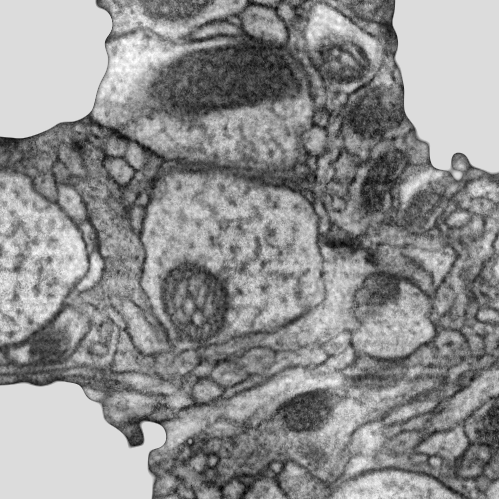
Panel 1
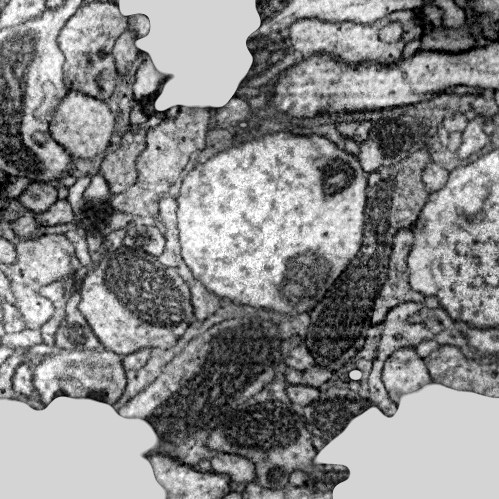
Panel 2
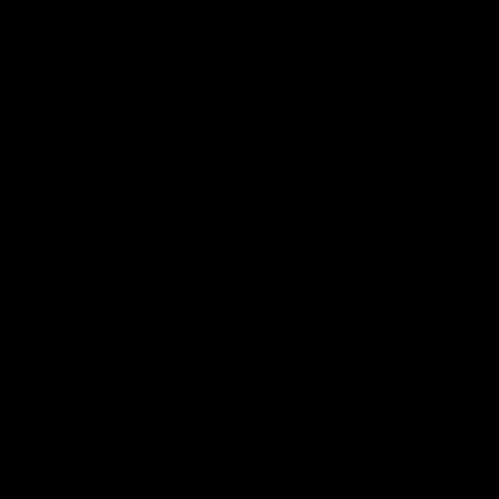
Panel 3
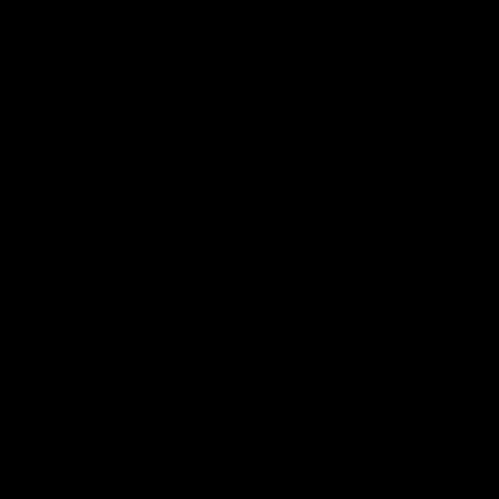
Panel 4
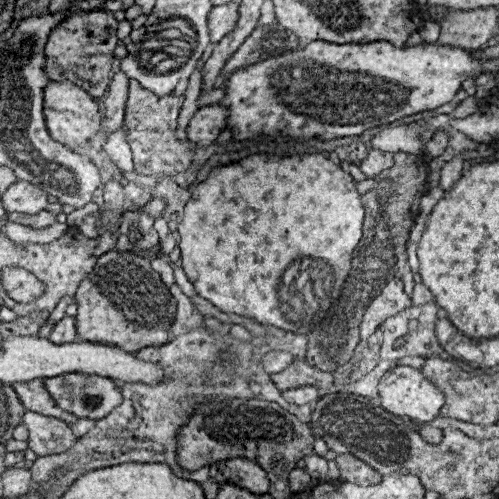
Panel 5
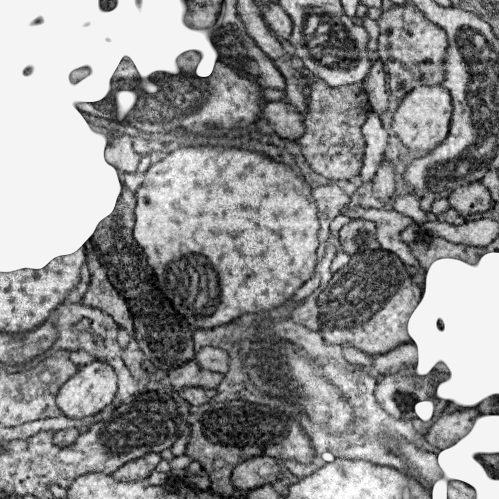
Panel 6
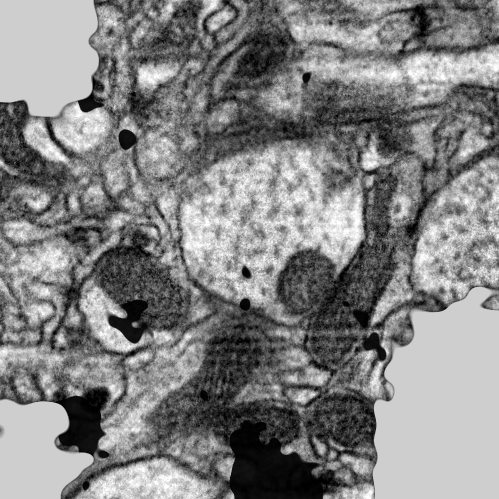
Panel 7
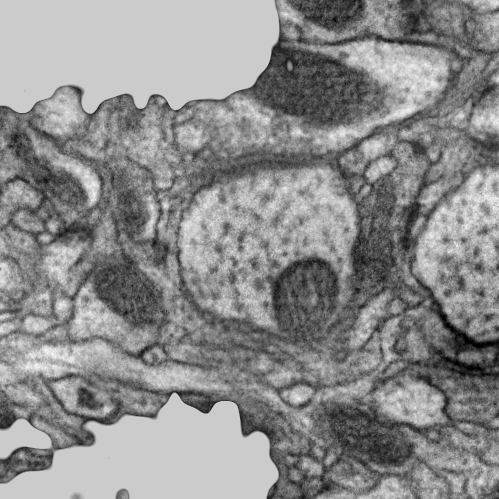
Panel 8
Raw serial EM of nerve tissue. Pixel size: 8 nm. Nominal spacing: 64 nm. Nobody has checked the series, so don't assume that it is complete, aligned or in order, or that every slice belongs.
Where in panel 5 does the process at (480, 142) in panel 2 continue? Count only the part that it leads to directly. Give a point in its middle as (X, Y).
(451, 174)

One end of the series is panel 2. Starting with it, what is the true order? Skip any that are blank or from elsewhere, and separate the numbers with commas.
2, 7, 6, 5, 8, 1

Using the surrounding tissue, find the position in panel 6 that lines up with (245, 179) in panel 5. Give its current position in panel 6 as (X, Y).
(253, 179)

